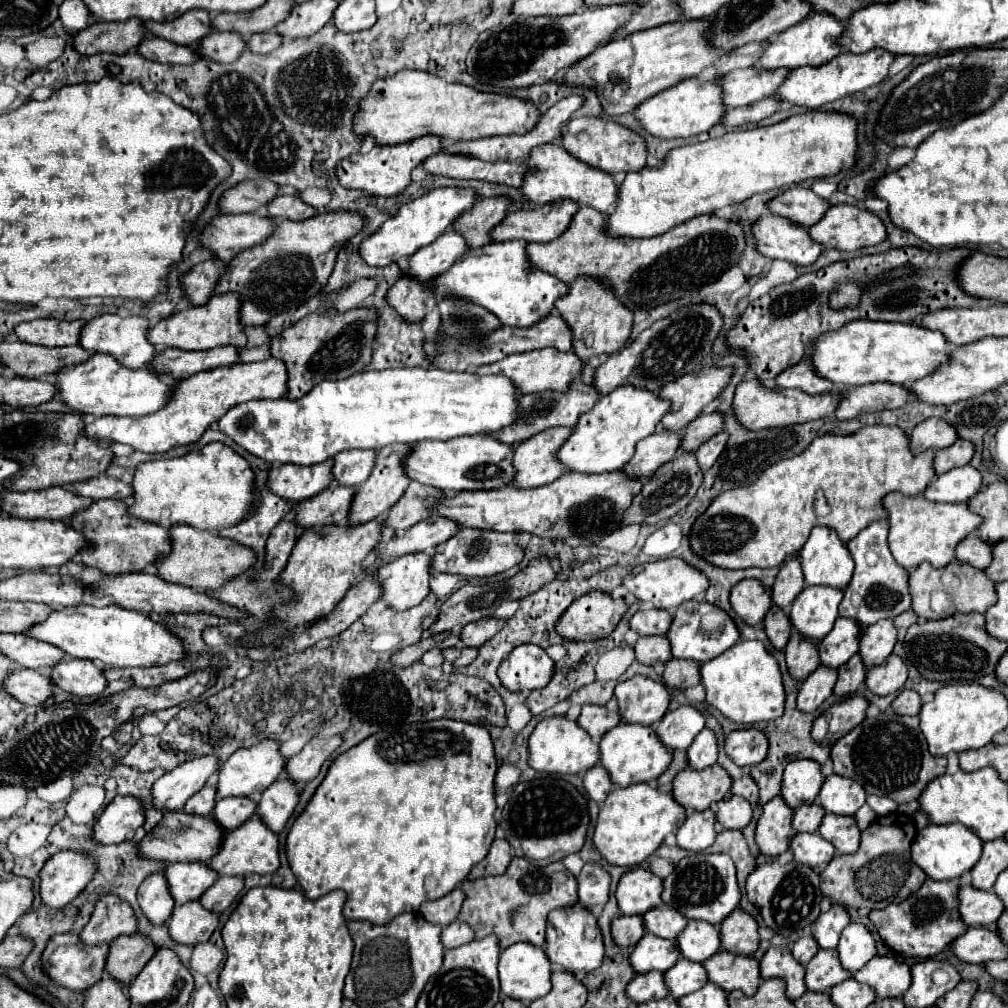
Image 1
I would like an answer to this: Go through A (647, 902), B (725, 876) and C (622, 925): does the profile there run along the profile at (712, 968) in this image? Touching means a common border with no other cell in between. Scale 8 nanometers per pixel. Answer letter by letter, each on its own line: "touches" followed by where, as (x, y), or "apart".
A: apart
B: apart
C: apart

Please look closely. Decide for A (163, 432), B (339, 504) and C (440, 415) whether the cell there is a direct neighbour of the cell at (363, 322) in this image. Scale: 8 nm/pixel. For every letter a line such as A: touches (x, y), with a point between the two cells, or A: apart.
A: touches (286, 371)
B: apart
C: touches (322, 381)

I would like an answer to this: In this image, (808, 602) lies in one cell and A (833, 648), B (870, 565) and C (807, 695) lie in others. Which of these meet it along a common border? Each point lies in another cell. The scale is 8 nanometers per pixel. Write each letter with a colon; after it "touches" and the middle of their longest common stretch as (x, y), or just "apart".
A: touches (830, 629)
B: touches (840, 602)
C: apart

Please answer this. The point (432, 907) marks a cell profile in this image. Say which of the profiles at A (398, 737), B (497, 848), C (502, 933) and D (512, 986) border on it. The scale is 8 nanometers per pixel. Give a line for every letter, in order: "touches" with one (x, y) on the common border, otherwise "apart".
A: touches (437, 898)
B: apart
C: touches (462, 901)
D: apart

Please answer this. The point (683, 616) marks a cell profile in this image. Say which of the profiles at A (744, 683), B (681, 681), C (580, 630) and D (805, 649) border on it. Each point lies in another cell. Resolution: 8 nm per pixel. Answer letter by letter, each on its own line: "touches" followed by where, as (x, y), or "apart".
A: touches (720, 653)
B: touches (686, 659)
C: apart
D: apart

